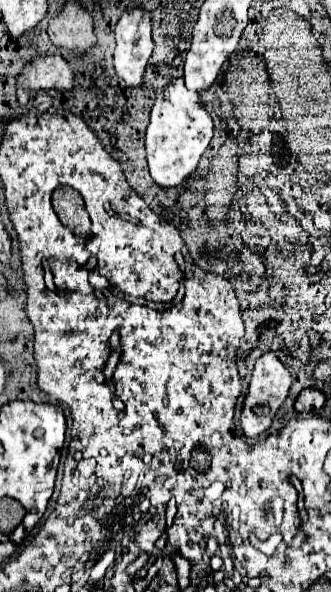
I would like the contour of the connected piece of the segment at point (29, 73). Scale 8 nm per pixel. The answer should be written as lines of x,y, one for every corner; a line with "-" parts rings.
59,53
35,57
17,77
17,99
21,107
25,107
35,93
45,93
51,89
73,89
73,71

